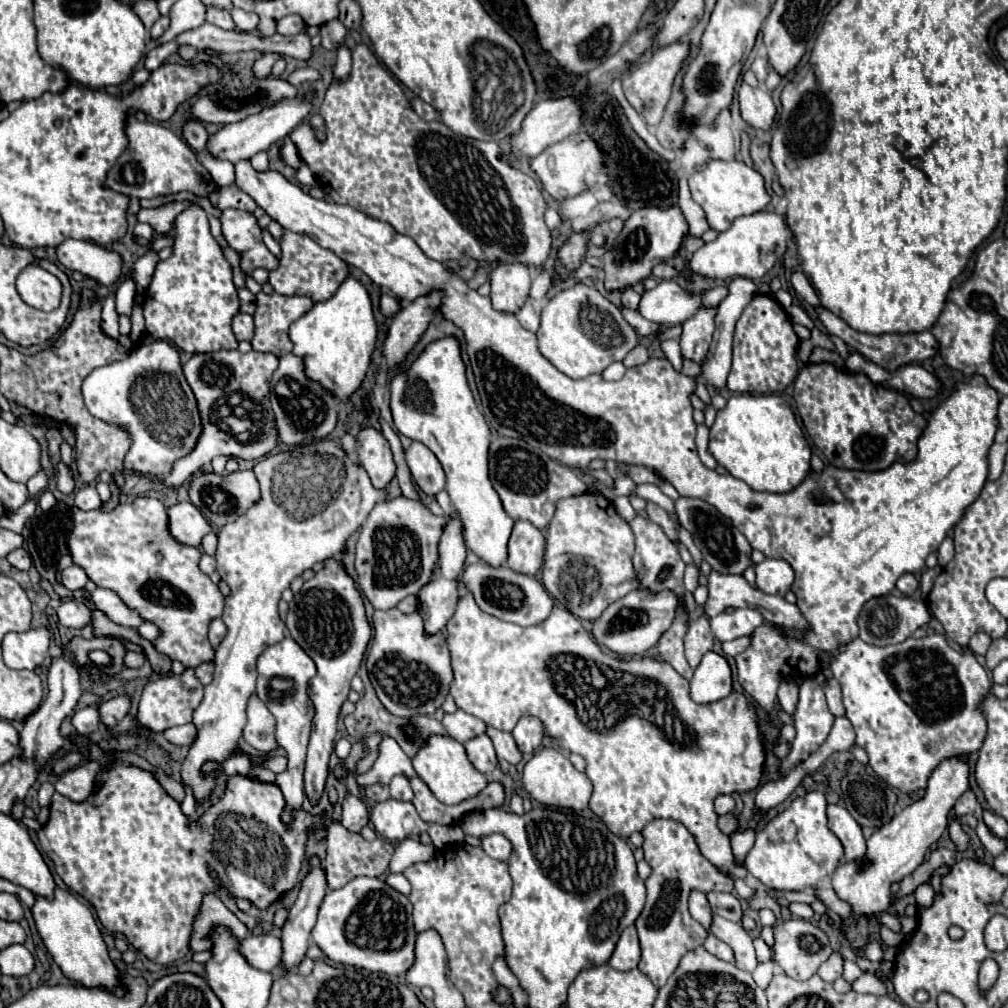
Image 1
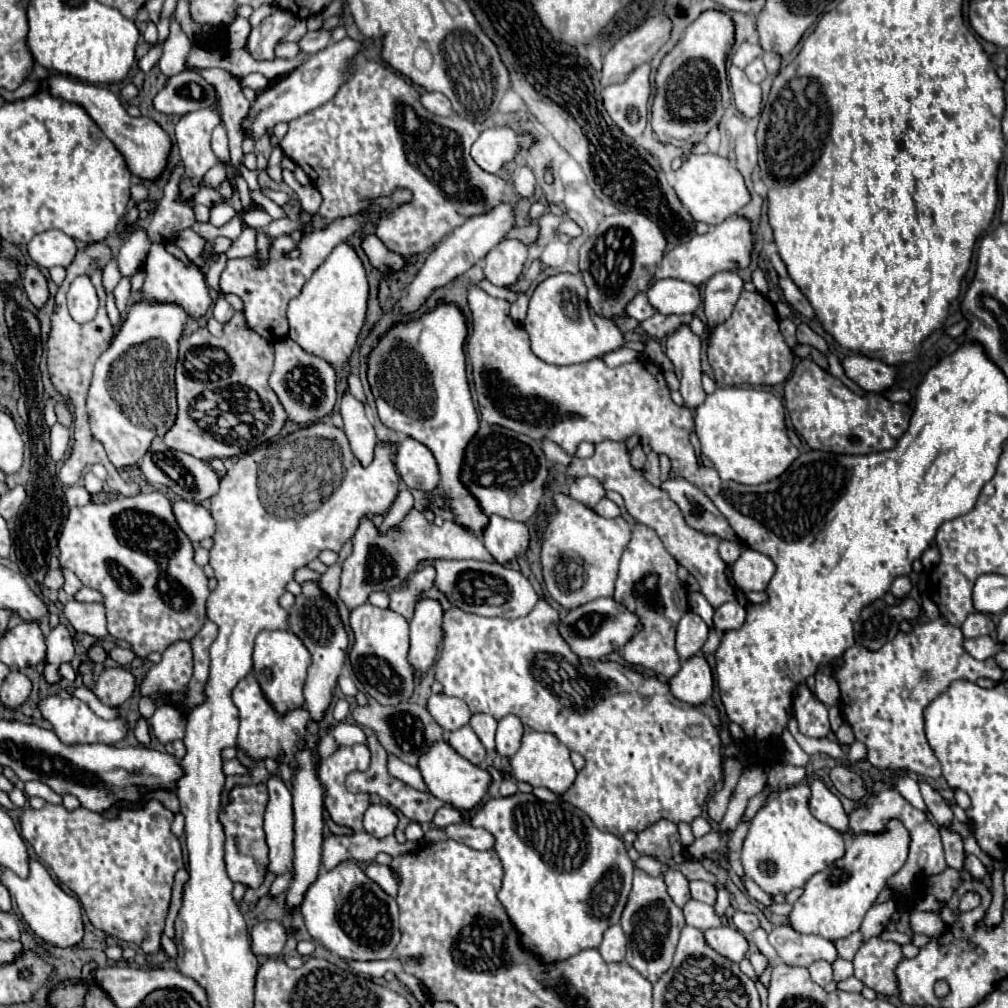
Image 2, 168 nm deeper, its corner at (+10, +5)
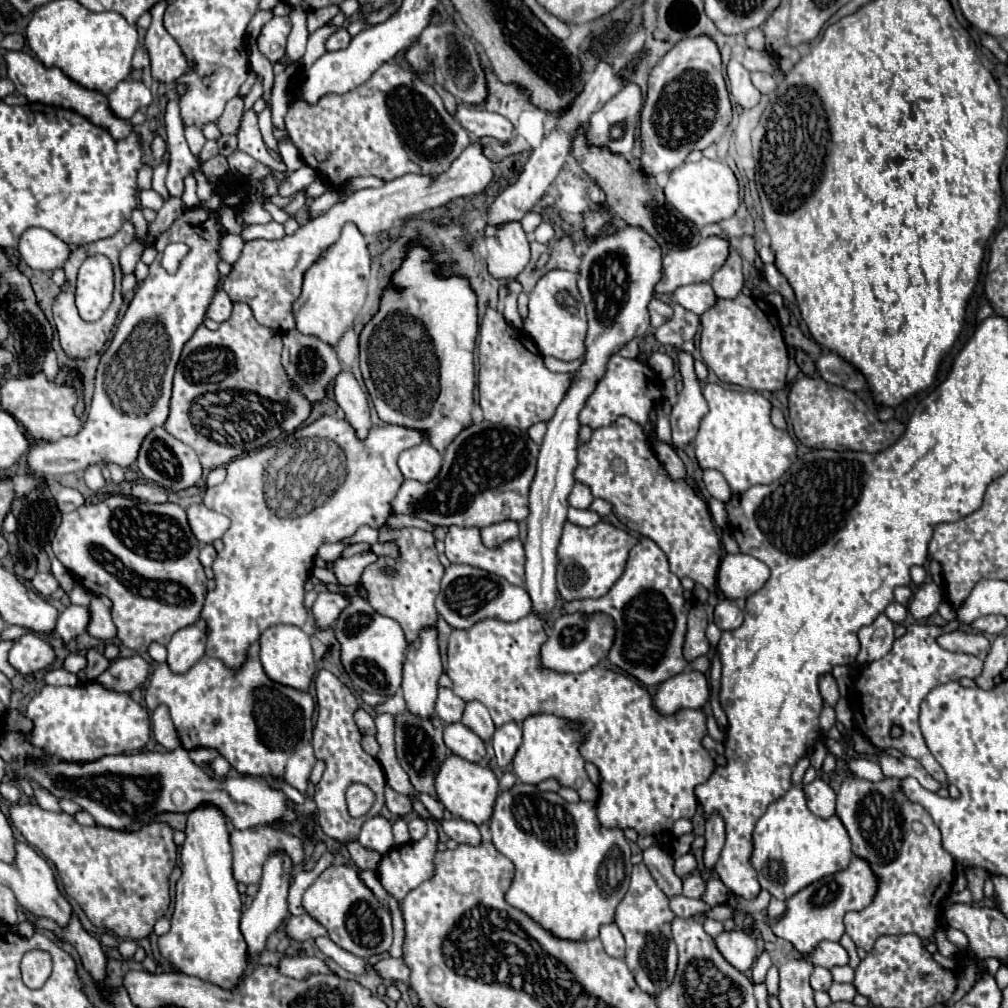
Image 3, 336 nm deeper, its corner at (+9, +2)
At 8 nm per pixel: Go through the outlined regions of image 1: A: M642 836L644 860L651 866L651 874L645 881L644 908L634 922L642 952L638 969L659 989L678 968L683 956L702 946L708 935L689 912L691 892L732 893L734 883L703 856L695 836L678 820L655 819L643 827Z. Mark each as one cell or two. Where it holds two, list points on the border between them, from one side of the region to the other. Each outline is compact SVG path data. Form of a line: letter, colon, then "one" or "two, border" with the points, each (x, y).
A: one

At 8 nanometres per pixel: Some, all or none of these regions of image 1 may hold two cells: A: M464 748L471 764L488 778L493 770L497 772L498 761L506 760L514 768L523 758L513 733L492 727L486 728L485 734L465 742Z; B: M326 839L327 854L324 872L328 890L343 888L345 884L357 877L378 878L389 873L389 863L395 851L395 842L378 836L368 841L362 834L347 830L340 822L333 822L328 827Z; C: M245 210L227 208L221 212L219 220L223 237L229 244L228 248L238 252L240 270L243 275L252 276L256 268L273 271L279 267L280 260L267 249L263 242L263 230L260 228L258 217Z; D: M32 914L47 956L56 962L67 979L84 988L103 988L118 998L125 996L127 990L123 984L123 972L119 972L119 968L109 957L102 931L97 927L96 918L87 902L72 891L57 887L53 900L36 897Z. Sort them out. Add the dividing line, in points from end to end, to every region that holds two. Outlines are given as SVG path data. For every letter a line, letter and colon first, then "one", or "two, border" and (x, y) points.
A: two, border (486, 733), (494, 747), (498, 760)
B: one
C: one
D: one

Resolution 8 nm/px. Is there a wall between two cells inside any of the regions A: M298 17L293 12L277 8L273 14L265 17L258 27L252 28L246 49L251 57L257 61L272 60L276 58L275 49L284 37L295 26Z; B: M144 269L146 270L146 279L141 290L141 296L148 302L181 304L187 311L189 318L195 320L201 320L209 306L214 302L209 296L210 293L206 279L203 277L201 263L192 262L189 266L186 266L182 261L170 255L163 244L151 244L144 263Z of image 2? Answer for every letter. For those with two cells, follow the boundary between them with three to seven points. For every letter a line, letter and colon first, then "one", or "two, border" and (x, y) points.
A: one
B: one

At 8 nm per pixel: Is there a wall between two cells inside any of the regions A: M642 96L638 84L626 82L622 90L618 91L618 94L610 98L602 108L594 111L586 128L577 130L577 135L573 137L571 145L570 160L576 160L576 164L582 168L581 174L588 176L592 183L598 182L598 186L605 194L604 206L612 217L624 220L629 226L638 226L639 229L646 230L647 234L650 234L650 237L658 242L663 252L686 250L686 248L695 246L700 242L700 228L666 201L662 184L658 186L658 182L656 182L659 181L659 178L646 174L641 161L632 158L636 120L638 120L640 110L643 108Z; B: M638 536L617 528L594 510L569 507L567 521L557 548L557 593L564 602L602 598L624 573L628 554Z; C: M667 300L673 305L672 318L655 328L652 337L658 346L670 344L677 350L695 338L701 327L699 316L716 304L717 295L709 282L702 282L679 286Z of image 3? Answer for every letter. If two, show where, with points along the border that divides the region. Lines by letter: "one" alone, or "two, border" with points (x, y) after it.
A: two, border (585, 128), (586, 138), (596, 147), (606, 147), (612, 152), (621, 153), (631, 158)
B: two, border (603, 520), (589, 526), (577, 525), (572, 521), (567, 521)
C: two, border (673, 305), (678, 303), (698, 317)

